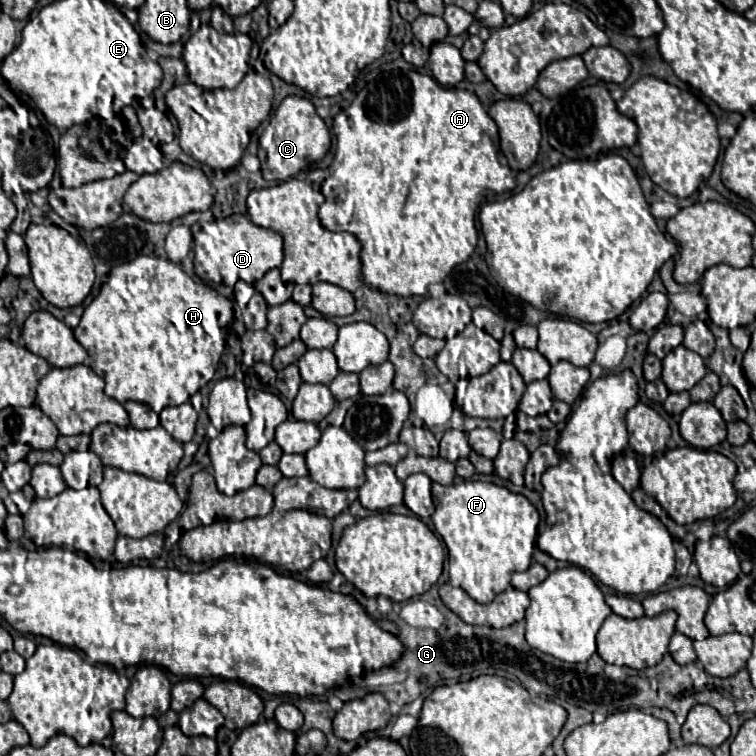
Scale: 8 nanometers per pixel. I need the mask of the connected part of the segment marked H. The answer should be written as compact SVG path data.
M136 257L130 263L122 263L116 265L114 271L124 271L124 295L118 293L110 283L104 283L100 293L94 297L94 301L84 309L84 315L80 319L80 325L74 329L74 337L78 339L78 343L88 351L88 359L90 359L90 367L94 369L94 373L98 373L104 383L106 383L106 395L116 399L118 403L126 403L126 401L138 401L148 405L150 409L154 409L156 413L160 413L164 407L168 405L182 405L186 403L200 387L204 387L216 373L216 369L226 348L226 337L229 334L231 323L233 321L233 305L226 297L218 295L210 286L201 281L195 281L192 277L186 275L182 271L180 265L162 259L162 257Z

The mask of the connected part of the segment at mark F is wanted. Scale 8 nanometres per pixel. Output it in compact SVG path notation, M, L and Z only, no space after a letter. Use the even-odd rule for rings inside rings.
M465 480L446 487L440 483L432 483L432 499L436 505L436 513L432 515L434 530L448 547L449 581L454 587L464 589L474 601L490 603L510 585L510 577L514 571L526 571L530 567L540 515L526 497L516 495L506 487L494 483Z

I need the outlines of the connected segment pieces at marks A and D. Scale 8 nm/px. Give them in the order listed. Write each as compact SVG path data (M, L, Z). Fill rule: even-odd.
M414 69L378 75L376 81L368 83L356 95L348 109L334 117L332 131L336 137L336 155L330 163L330 173L334 177L328 175L322 183L326 201L318 217L328 231L350 233L350 221L358 221L358 233L354 237L362 245L362 283L382 293L424 297L428 285L442 283L476 249L478 231L474 219L482 199L514 189L512 171L500 151L498 127L478 97L466 89L444 87Z
M230 215L212 223L198 221L192 227L194 235L194 269L202 281L224 283L234 287L238 280L254 283L264 277L268 269L280 267L282 263L282 237L272 229L254 225L244 215Z

